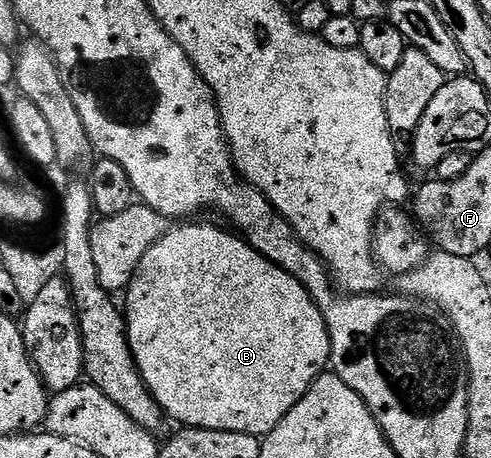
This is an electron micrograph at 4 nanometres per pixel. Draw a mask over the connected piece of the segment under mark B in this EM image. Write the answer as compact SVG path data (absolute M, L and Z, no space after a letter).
M189 224L174 225L177 226L174 230L173 227L166 229L165 235L154 246L147 248L147 256L139 260L137 271L129 281L129 289L124 291L125 329L129 332L129 347L133 359L150 396L165 413L166 419L173 421L174 418L175 421L181 422L177 424L182 427L195 430L222 430L264 436L281 423L283 416L287 416L287 412L291 412L295 404L299 404L299 400L311 388L313 381L326 373L330 365L331 340L325 318L321 315L321 309L313 303L313 298L303 288L303 284L299 284L299 280L295 280L286 270L267 260L255 248L251 248L244 238L228 229L220 230L217 226L185 225Z

